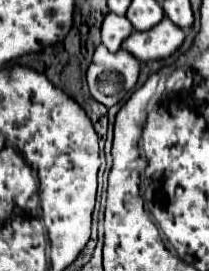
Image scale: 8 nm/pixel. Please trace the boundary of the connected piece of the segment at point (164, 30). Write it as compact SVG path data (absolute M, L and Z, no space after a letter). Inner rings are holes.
M164 17L156 27L148 31L132 31L122 41L122 47L140 61L152 61L172 55L182 45L184 37L184 29Z

